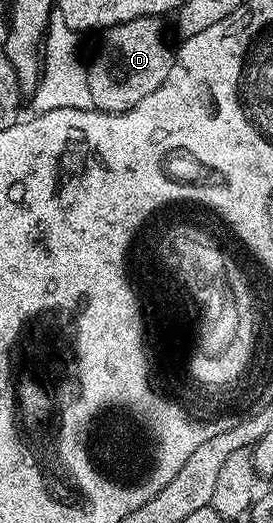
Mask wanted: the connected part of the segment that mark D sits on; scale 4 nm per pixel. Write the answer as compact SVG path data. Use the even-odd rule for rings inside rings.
M157 18L133 19L101 32L102 44L98 56L88 63L88 89L92 92L94 107L99 111L131 111L175 70L174 55L158 34L162 27Z

